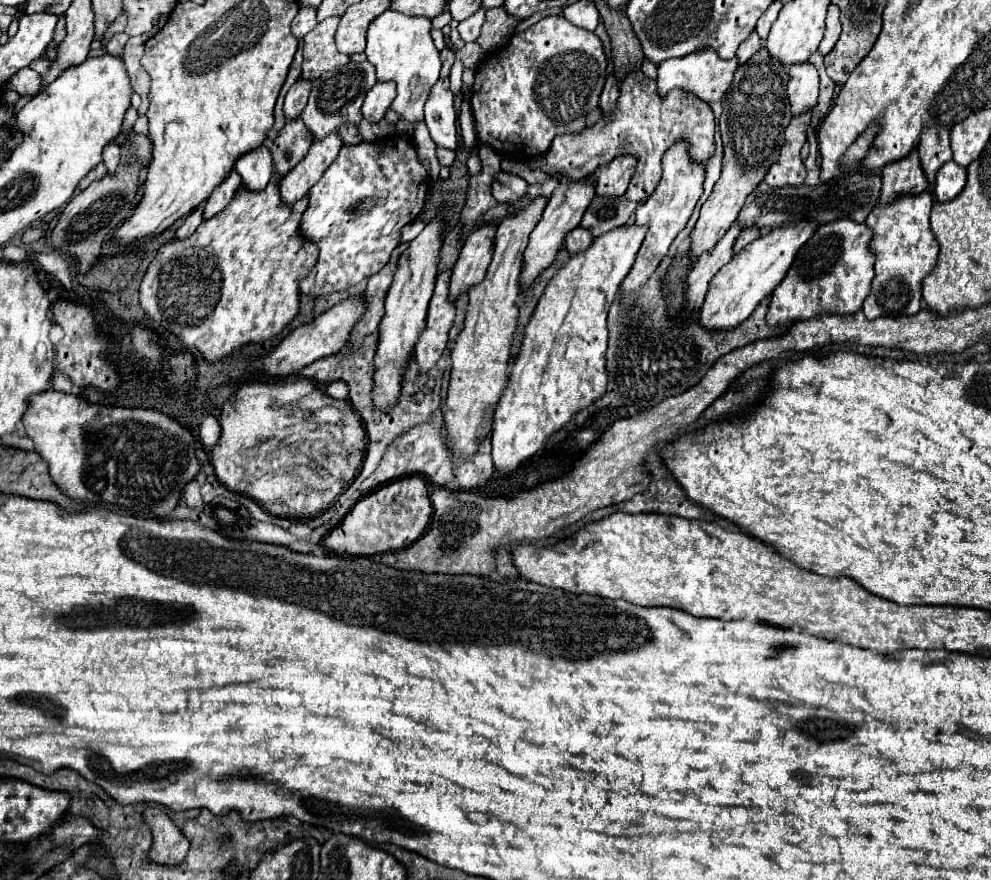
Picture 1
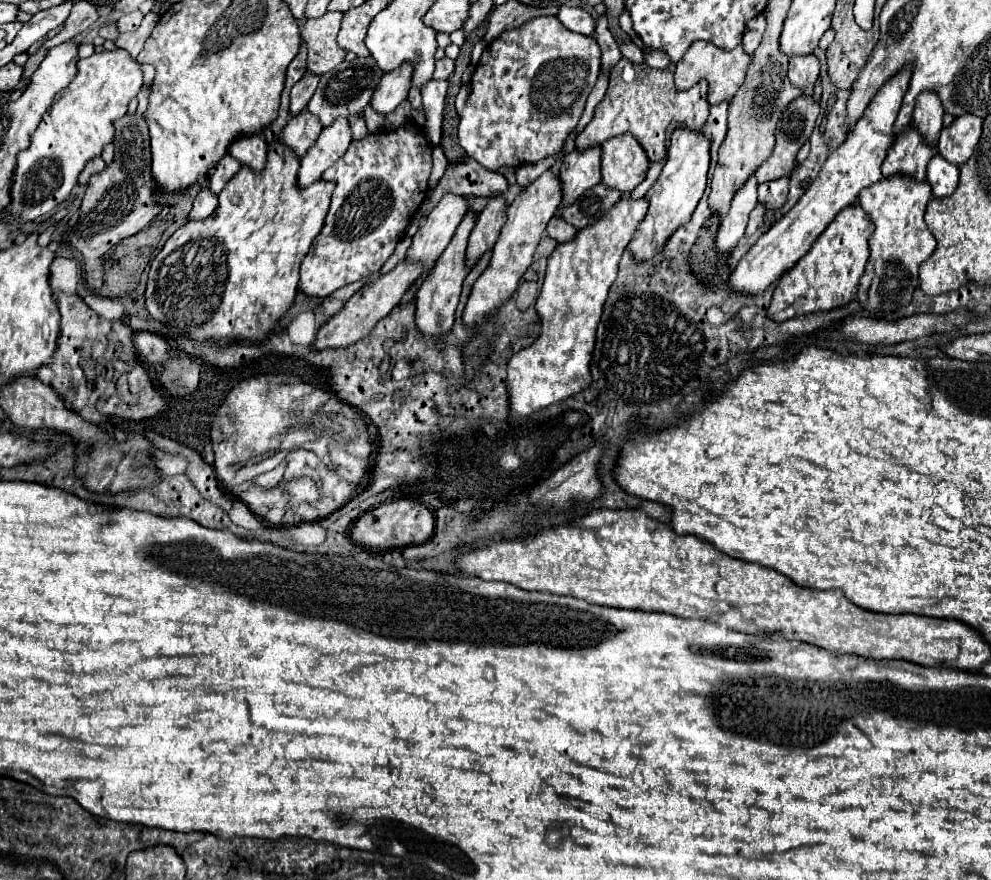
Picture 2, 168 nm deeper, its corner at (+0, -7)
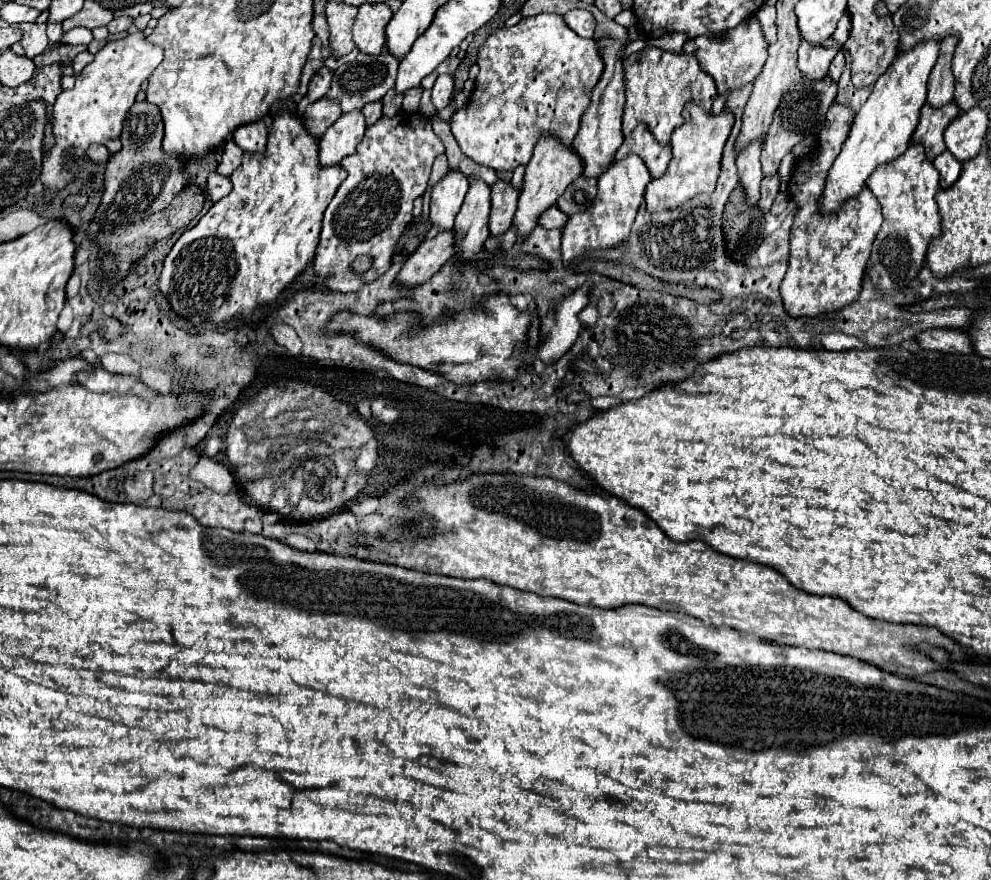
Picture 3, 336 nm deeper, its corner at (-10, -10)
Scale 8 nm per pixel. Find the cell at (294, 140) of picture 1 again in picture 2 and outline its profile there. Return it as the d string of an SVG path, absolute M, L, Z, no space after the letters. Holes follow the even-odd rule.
M303 110L301 114L293 116L289 124L283 128L281 142L289 146L293 152L297 152L299 158L303 158L303 154L307 154L307 150L315 144L319 134L321 134L319 120L307 110Z

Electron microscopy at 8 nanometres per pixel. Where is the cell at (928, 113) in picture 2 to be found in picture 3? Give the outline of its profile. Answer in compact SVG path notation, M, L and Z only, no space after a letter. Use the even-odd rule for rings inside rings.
M953 35L945 37L941 41L941 51L939 51L939 59L929 75L929 93L927 93L927 103L931 107L943 107L949 101L953 101L953 71L951 71L951 59L953 59L953 51L957 47L957 39L953 39Z

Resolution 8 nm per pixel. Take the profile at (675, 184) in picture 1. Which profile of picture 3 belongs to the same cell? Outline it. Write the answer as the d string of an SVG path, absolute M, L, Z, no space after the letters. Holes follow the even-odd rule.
M689 101L685 105L683 115L685 115L685 123L677 131L673 131L673 137L671 137L673 157L669 161L667 171L659 179L651 179L645 191L645 201L649 211L675 209L681 203L695 197L697 193L711 193L717 185L723 147L733 127L733 113L723 109L719 115L711 115L709 111L701 109L697 103Z

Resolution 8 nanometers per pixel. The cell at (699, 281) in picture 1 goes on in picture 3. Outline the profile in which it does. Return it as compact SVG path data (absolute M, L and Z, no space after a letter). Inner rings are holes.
M753 139L749 145L745 145L739 153L737 153L737 169L739 169L739 181L745 189L747 195L747 203L755 205L759 201L759 185L763 179L761 173L761 163L759 163L759 155L761 155L761 139Z

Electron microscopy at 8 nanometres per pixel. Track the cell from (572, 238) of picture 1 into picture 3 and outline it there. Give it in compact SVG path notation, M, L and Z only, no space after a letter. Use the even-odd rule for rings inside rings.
M549 207L541 213L539 217L539 225L543 225L545 229L553 229L553 227L559 227L563 229L567 223L567 215L563 211L559 211L557 207Z

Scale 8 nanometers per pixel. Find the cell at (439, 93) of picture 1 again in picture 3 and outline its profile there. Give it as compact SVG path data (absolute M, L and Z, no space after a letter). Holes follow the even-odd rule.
M439 75L435 85L433 85L433 105L437 107L437 111L445 109L451 101L451 95L453 95L453 85L455 85L455 79L453 75Z

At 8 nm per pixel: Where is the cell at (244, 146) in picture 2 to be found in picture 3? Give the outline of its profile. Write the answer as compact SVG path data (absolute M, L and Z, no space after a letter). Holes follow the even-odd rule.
M265 121L245 123L245 125L237 127L237 131L233 131L233 139L243 151L265 151L267 125L265 125Z

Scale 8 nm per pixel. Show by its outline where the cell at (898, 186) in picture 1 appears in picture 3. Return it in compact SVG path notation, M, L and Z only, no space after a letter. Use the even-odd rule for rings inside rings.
M955 101L949 107L941 107L941 111L933 111L929 103L923 105L919 125L913 133L913 143L923 143L927 159L935 159L939 153L945 151L943 131L957 115L959 115L959 107Z

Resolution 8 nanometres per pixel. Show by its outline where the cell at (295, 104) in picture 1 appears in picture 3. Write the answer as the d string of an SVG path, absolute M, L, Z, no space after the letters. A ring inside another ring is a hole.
M321 67L315 75L313 75L313 79L311 79L311 83L309 83L309 93L307 93L307 99L309 99L309 103L313 103L313 101L317 101L317 99L321 99L321 97L325 97L327 95L327 91L329 91L329 87L331 87L331 71L327 69L327 67Z

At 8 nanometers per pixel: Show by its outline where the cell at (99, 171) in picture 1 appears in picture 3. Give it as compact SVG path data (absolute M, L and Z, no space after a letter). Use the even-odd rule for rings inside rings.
M89 145L89 149L87 149L87 155L89 155L89 159L93 161L93 163L105 163L107 159L109 159L109 151L103 147L103 145Z

